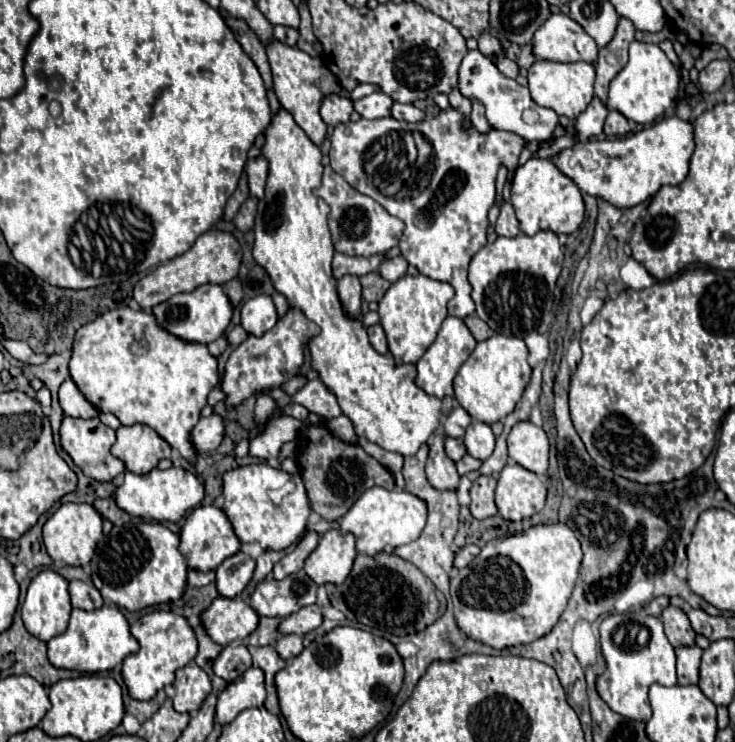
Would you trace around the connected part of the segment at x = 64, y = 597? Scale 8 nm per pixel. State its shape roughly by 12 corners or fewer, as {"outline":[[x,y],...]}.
{"outline":[[54,570],[32,578],[22,620],[48,642],[68,628],[68,580]]}

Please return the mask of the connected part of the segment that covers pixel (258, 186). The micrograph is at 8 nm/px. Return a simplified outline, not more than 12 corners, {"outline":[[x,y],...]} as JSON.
{"outline":[[248,160],[250,196],[264,198],[268,162]]}

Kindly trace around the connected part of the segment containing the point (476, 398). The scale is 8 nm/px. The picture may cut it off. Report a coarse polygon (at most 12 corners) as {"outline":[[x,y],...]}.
{"outline":[[524,340],[478,342],[454,378],[474,422],[514,410],[530,382]]}

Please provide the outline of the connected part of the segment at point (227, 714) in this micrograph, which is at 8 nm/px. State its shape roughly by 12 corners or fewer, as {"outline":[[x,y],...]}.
{"outline":[[246,670],[216,702],[216,722],[264,706],[264,672]]}

